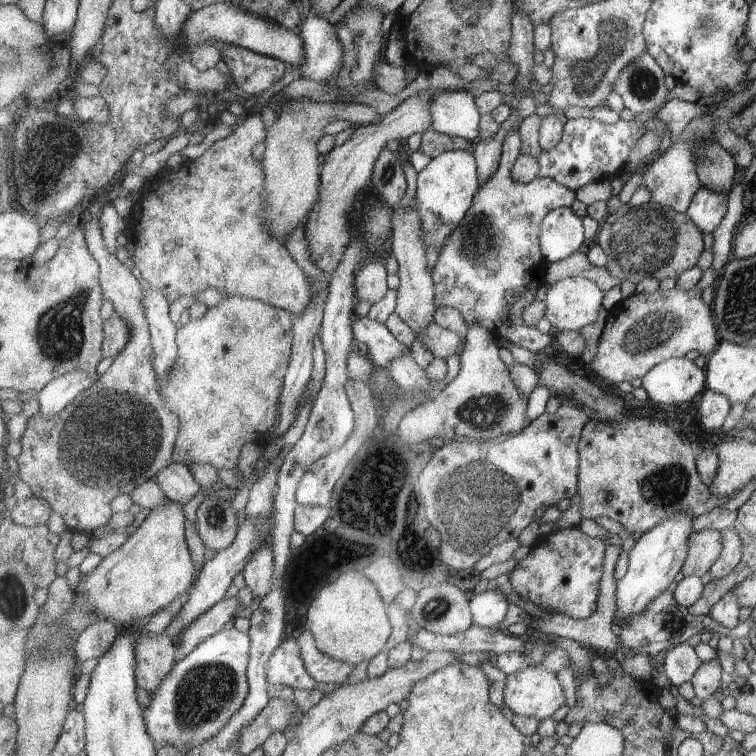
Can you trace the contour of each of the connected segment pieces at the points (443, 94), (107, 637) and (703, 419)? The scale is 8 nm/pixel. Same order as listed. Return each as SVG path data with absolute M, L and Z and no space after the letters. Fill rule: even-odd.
M436 89L431 108L433 112L432 128L437 132L461 137L469 142L481 140L480 120L482 114L476 98L469 91Z
M98 620L88 626L76 639L78 662L105 656L115 644L119 631L120 627L113 620Z
M706 389L698 407L700 422L706 430L720 430L731 412L732 402L727 395Z

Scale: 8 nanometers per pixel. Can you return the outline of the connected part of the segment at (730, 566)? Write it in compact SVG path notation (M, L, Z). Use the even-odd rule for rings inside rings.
M735 527L723 532L723 552L719 560L711 567L710 575L715 580L729 576L743 560L743 539Z

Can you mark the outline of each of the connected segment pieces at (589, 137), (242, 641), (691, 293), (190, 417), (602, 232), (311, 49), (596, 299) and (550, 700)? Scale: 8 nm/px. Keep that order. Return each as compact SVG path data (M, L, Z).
M655 116L647 122L639 122L619 119L617 124L607 124L601 120L578 117L577 119L569 119L564 123L564 135L562 141L557 148L553 150L542 151L539 155L541 170L539 177L552 178L557 180L559 184L563 184L577 192L582 186L591 184L592 182L601 182L602 180L612 180L616 182L617 177L625 170L626 164L629 164L629 156L635 150L635 146L639 144L639 140L647 134L647 132L657 132L659 138L664 136L667 131L668 124L663 120L659 120Z
M233 627L207 638L186 657L180 657L169 677L152 694L151 706L144 708L147 730L156 746L186 746L188 753L215 738L243 708L250 693L247 680L250 654L250 633L245 634Z
M675 286L654 293L635 292L608 313L597 358L590 368L615 384L631 382L647 376L658 364L670 358L685 358L693 350L708 358L720 341L713 310L701 298L699 286L689 290Z
M226 295L223 302L219 306L211 308L201 320L193 320L191 324L187 324L183 330L179 330L177 336L179 342L179 358L177 364L171 370L171 378L169 380L159 380L162 387L163 396L167 400L170 409L179 416L181 422L181 430L176 440L176 447L173 460L175 463L183 463L184 465L191 464L191 462L201 462L201 464L211 464L219 470L227 469L233 470L239 464L243 446L247 442L262 443L263 436L275 426L277 416L280 412L280 401L282 398L282 390L285 385L286 374L290 365L290 358L293 347L293 313L287 312L285 309L271 306L266 302L255 300L252 298L243 298L243 296L229 296Z
M653 201L643 206L626 203L609 213L597 230L597 242L607 253L609 272L620 281L628 280L635 285L647 277L677 280L683 272L697 266L705 250L703 232L687 213L658 206Z
M311 6L308 17L299 33L303 39L303 44L305 44L305 62L303 62L303 66L292 66L293 68L285 72L285 76L283 76L279 82L271 84L265 92L259 95L257 105L260 106L266 103L266 100L268 100L271 95L280 94L286 86L289 86L289 84L298 78L308 78L309 80L317 82L331 82L335 80L335 78L339 76L339 72L343 70L343 66L345 66L345 48L343 48L343 44L341 44L341 40L339 40L339 36L337 36L337 24L331 24L325 16L317 14Z
M567 277L553 284L547 284L545 301L547 304L546 318L549 320L553 331L580 331L597 322L599 315L605 312L603 301L606 297L597 282L583 277Z
M538 665L508 675L504 704L515 715L551 718L566 704L558 673Z

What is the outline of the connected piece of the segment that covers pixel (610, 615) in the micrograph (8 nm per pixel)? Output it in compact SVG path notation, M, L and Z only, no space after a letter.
M609 544L606 550L606 557L603 565L603 578L601 579L600 595L598 600L598 609L595 611L593 616L586 619L576 619L571 618L567 615L553 615L547 619L530 617L526 614L523 609L517 607L517 604L510 604L508 613L506 614L505 620L497 625L501 631L507 631L507 629L512 624L517 624L525 622L527 626L535 628L535 630L540 630L543 634L554 635L556 637L563 637L568 639L576 640L581 642L585 646L591 646L593 650L603 650L603 652L617 652L621 648L621 642L619 642L619 636L617 636L614 630L614 625L616 622L615 613L618 609L616 590L618 587L618 580L615 578L615 568L617 566L617 561L619 556L622 554L623 547L621 545Z

